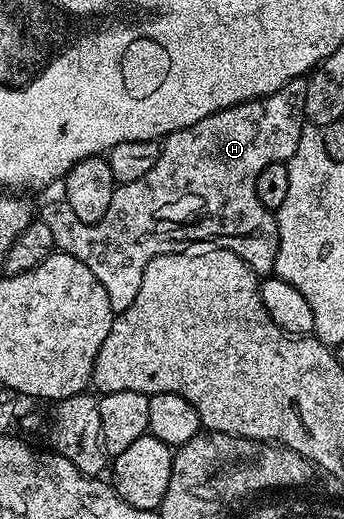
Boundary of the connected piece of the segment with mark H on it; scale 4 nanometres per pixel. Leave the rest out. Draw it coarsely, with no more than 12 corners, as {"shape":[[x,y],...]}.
{"shape":[[305,81],[199,119],[107,215],[39,219],[114,314],[151,259],[212,243],[272,274],[259,171],[288,162]]}

